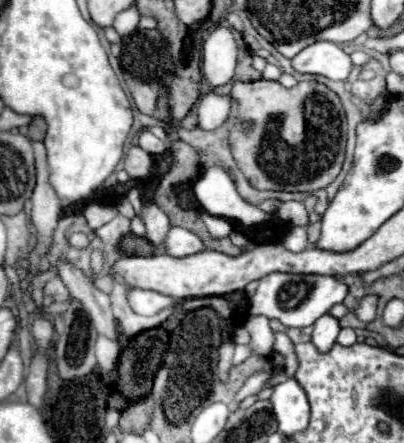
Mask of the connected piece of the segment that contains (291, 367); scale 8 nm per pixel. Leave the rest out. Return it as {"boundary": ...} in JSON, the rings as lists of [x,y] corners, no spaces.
{"boundary":[[[274,332],[274,336],[276,336],[274,352],[278,352],[278,354],[284,358],[284,362],[286,362],[284,372],[286,372],[288,376],[294,376],[294,372],[296,372],[296,368],[298,368],[298,358],[296,358],[296,352],[294,352],[294,344],[292,344],[292,340],[286,336],[286,332]]]}

